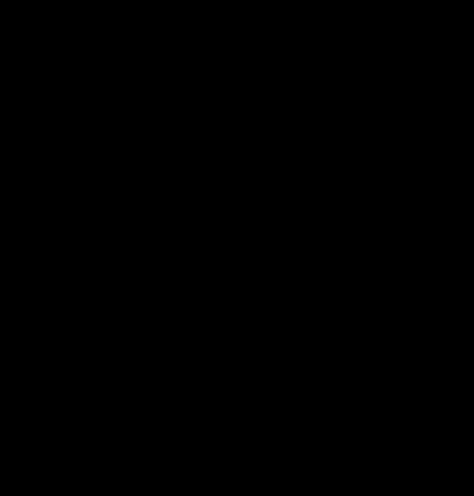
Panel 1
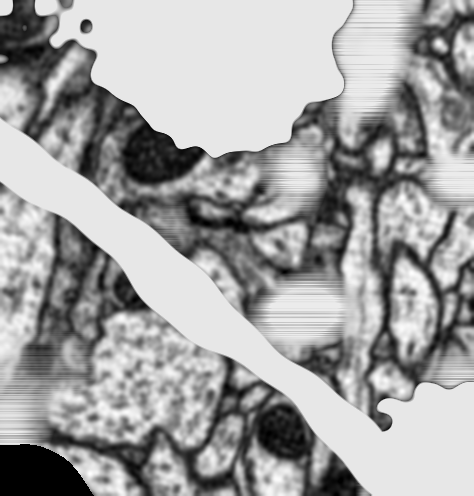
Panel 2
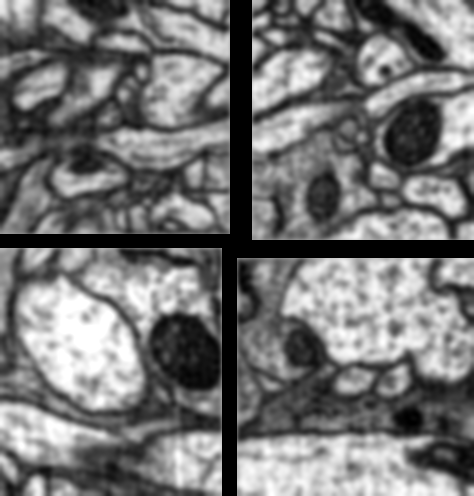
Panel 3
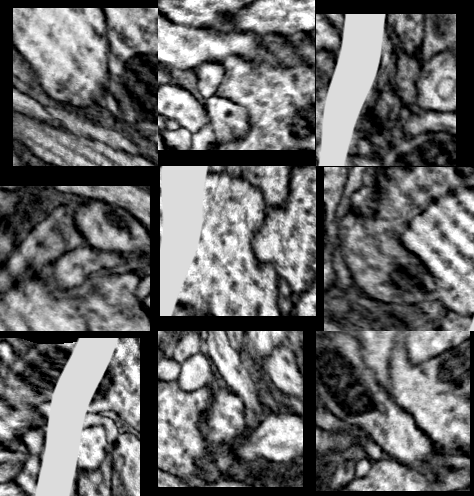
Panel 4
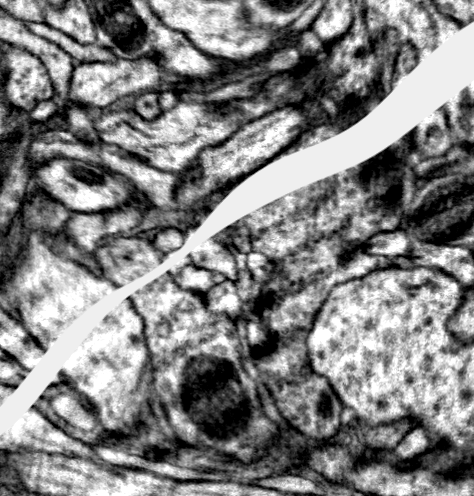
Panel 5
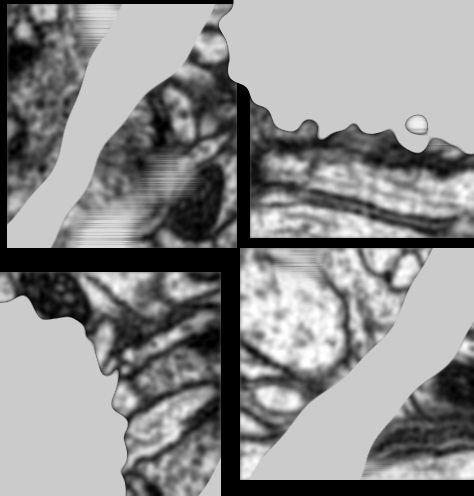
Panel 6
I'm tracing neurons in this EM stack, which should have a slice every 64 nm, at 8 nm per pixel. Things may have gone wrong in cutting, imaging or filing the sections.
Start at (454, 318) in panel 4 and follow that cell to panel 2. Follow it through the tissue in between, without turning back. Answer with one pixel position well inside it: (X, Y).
(85, 315)

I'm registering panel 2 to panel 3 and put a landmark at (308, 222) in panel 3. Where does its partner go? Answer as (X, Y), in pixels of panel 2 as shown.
(268, 288)

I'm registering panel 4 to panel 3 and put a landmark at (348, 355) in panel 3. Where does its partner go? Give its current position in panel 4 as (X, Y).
(457, 305)

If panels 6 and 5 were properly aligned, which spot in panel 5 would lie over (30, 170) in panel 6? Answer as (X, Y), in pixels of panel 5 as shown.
(319, 190)

